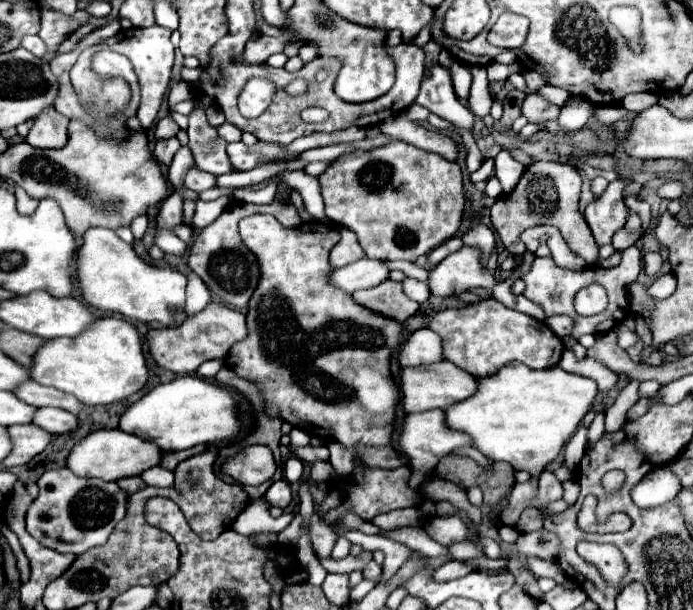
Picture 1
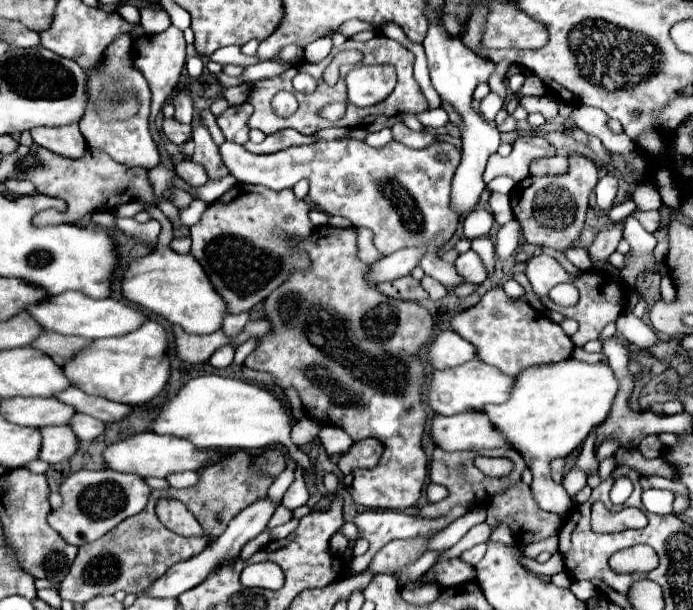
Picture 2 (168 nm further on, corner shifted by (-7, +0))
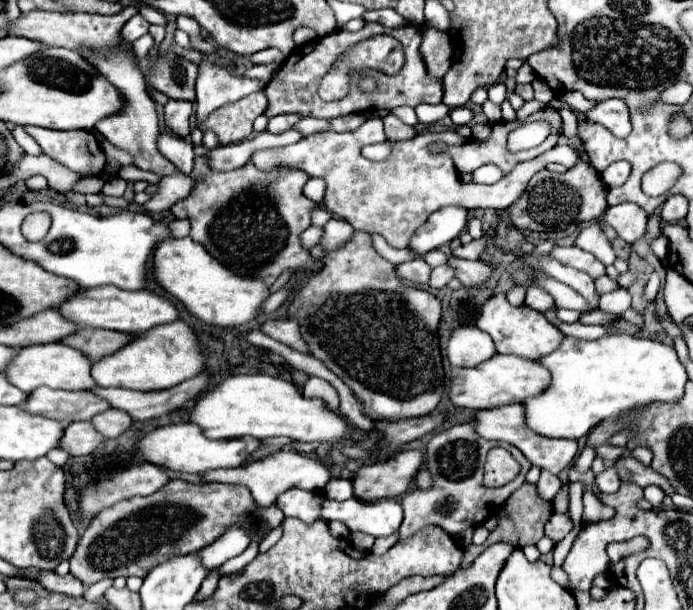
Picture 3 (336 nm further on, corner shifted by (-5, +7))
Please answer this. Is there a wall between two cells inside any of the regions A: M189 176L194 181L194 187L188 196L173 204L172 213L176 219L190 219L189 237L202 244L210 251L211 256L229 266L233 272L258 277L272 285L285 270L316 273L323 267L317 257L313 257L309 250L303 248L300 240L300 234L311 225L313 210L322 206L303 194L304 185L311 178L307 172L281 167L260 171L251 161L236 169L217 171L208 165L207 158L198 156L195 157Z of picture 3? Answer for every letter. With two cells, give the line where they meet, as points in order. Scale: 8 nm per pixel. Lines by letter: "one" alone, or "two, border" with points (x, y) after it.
A: one

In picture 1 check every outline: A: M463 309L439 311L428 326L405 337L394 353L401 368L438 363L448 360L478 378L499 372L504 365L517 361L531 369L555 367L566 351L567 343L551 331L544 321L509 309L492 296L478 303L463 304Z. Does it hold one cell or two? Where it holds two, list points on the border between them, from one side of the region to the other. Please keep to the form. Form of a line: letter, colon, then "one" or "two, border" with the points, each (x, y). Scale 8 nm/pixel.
A: two, border (426, 327), (431, 328), (440, 337), (444, 359)

